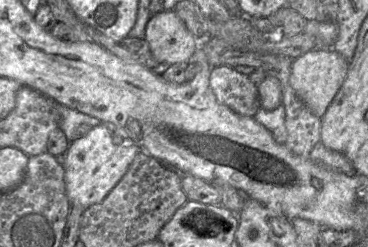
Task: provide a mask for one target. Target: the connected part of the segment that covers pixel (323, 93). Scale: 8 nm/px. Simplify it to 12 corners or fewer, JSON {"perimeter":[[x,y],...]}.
{"perimeter":[[332,47],[292,59],[290,85],[322,118],[350,62]]}

